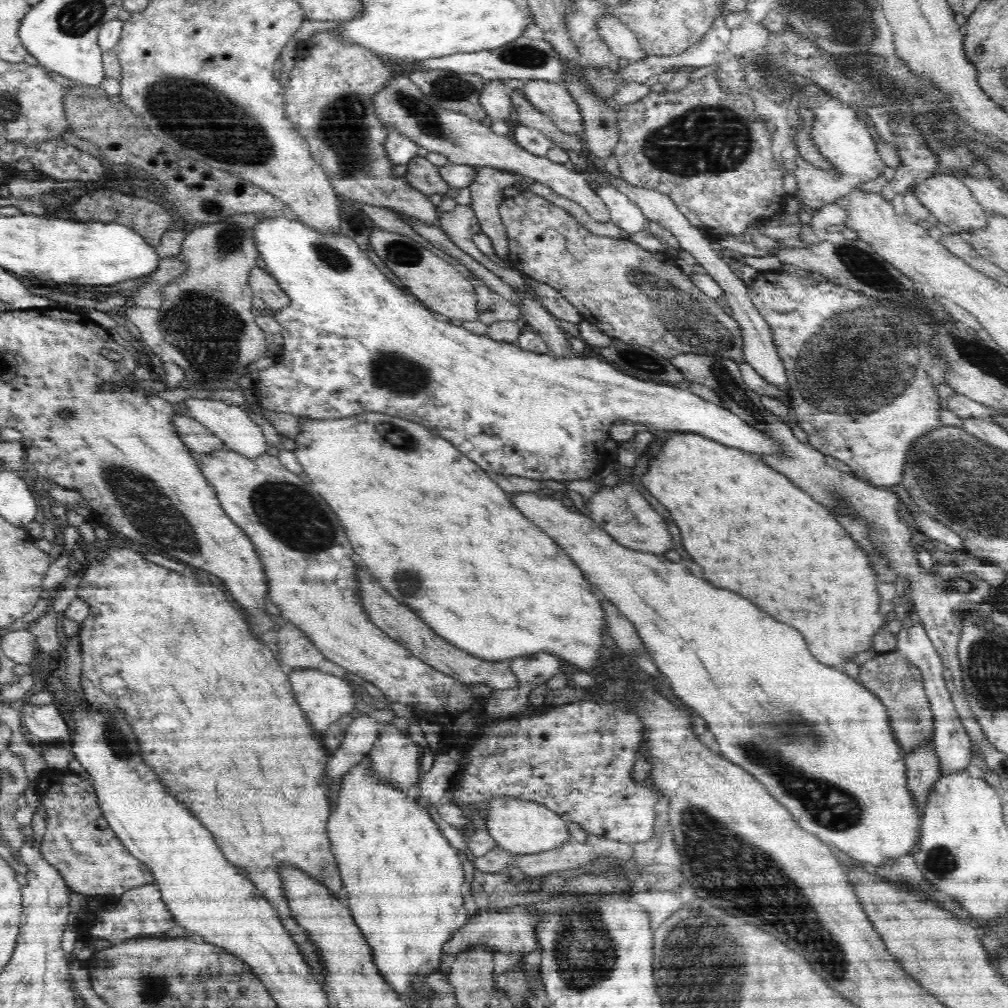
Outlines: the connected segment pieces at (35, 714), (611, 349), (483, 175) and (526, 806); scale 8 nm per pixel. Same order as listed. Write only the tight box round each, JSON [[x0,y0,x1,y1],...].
[[20,702,70,743],[594,339,687,385],[469,167,518,260],[485,795,569,854]]

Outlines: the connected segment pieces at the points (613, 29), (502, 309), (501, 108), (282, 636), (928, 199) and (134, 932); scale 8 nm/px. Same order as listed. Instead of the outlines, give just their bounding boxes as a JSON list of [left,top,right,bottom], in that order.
[[598,16,645,61],[470,278,522,325],[480,80,514,120],[276,623,325,670],[913,175,991,232],[81,882,176,945]]

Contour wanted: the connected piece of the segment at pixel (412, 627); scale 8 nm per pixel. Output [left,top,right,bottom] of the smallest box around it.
[358,570,519,691]

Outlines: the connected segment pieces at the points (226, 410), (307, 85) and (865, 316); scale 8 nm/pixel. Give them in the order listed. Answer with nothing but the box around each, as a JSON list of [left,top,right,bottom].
[[183,398,268,457],[283,32,438,225],[747,270,947,488]]

